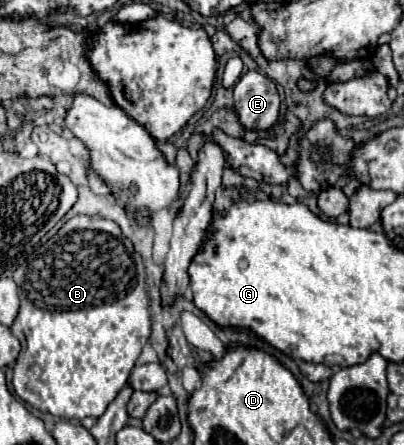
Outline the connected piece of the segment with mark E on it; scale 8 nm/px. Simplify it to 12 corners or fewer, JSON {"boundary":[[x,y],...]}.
{"boundary":[[249,70],[233,88],[247,130],[267,132],[279,118],[275,82]]}

